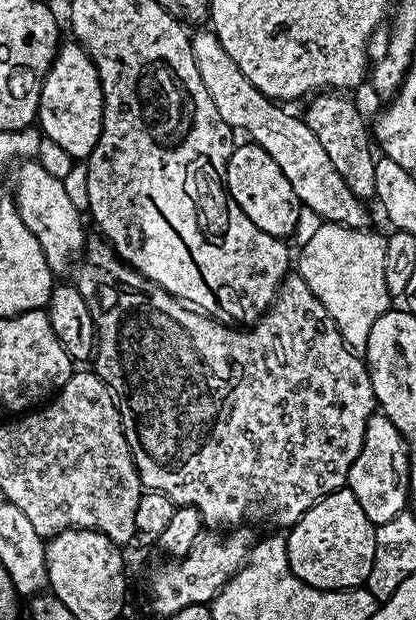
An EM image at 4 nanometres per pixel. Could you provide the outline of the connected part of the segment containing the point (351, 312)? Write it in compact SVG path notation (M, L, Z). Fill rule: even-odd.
M320 221L317 232L309 241L302 243L300 254L297 254L297 272L313 288L313 296L325 304L325 312L337 324L341 336L349 349L356 352L366 351L369 344L369 332L373 332L373 324L392 305L393 299L389 288L385 288L385 248L387 239L381 233L374 234L374 229L358 230L342 226L336 222Z

